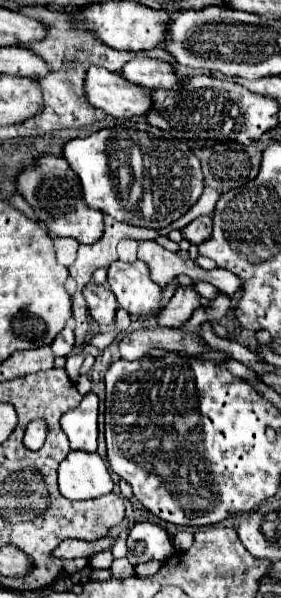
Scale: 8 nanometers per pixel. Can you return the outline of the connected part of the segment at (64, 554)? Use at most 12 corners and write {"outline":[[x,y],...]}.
{"outline":[[114,538],[96,542],[64,540],[52,558],[92,558],[108,550]]}

